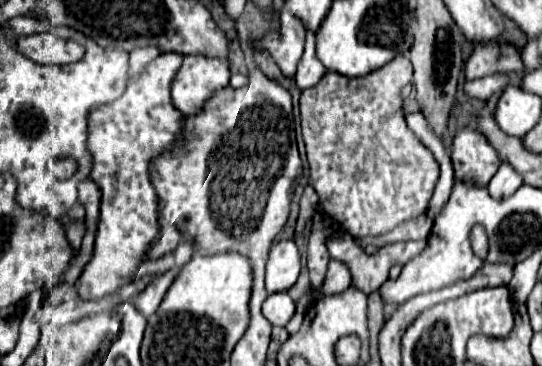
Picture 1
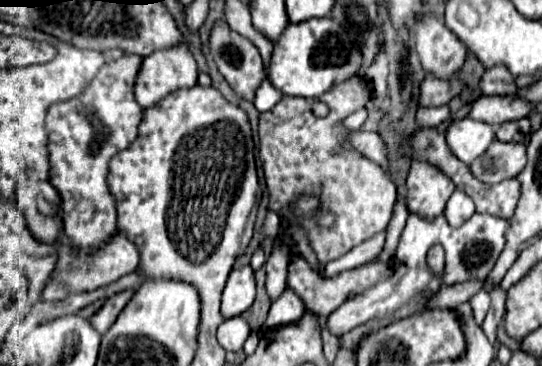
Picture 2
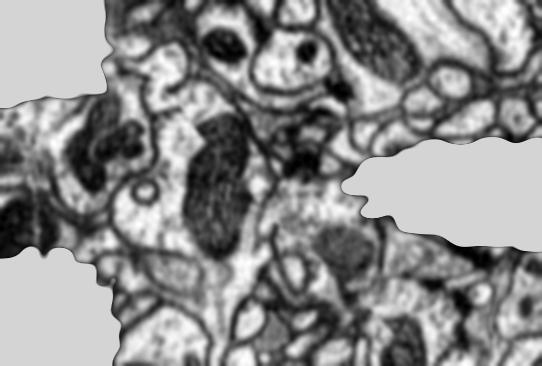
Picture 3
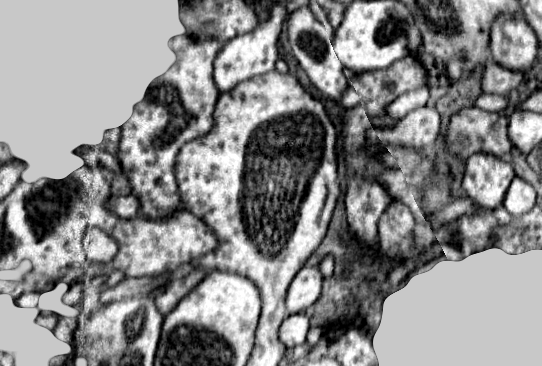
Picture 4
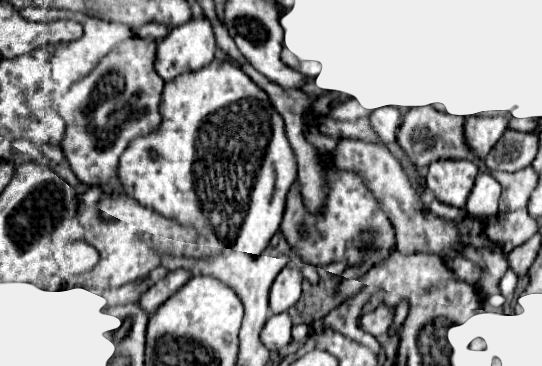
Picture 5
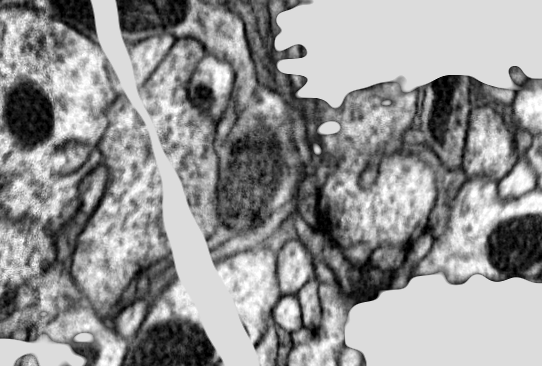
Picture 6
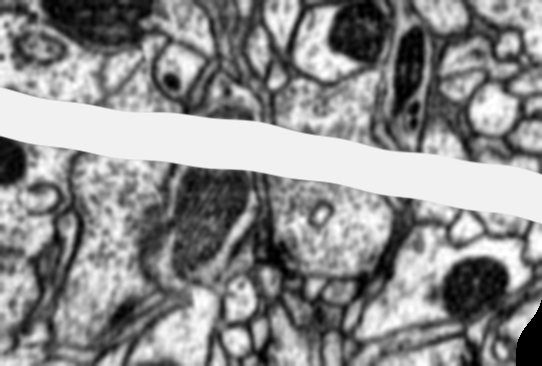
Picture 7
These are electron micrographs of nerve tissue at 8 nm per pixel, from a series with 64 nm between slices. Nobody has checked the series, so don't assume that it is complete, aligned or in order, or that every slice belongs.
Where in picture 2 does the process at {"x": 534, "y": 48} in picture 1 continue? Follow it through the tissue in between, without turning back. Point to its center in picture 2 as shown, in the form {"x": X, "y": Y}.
{"x": 498, "y": 82}

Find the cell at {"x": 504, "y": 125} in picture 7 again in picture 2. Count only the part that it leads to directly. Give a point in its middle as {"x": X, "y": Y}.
{"x": 468, "y": 139}

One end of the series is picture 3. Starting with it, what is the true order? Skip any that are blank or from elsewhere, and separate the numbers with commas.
3, 5, 4, 2, 1, 7, 6

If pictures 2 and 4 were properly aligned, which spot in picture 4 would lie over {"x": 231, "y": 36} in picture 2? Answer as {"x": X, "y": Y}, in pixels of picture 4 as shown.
{"x": 316, "y": 31}

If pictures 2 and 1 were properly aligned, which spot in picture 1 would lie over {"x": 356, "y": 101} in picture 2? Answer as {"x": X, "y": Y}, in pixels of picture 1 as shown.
{"x": 399, "y": 78}

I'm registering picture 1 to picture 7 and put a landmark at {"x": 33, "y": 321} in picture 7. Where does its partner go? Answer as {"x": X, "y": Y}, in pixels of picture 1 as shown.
{"x": 63, "y": 279}

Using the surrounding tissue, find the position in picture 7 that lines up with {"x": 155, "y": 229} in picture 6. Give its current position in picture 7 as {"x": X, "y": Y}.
{"x": 138, "y": 270}

